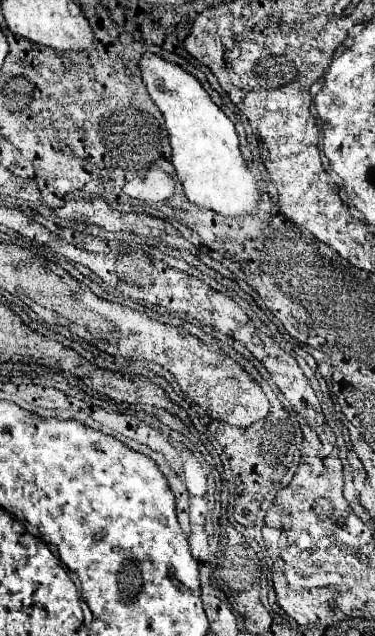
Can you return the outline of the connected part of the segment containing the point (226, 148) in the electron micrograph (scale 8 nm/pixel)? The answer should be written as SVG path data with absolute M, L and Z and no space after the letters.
M143 52L139 70L153 102L165 116L165 128L169 132L173 150L171 160L187 198L199 208L211 208L223 216L251 214L261 194L257 192L257 180L247 170L239 152L239 140L233 122L217 104L211 102L199 80L181 66L157 54Z

